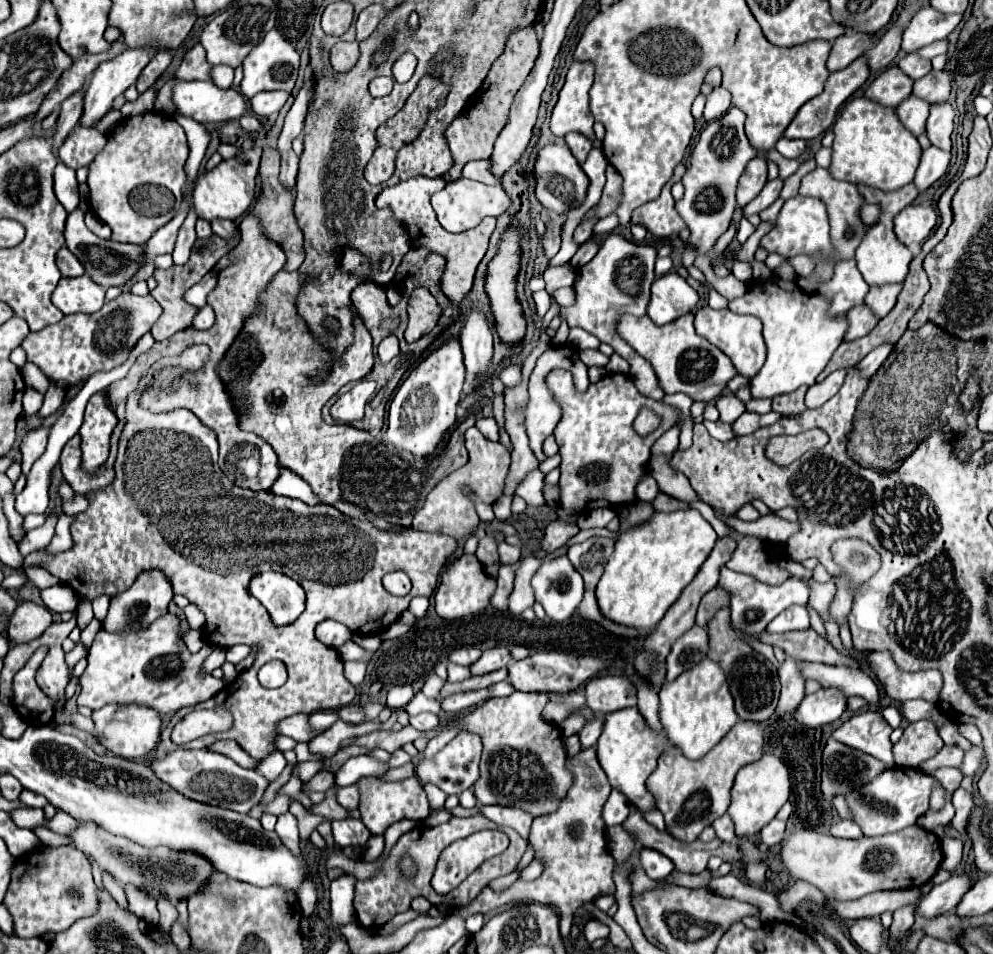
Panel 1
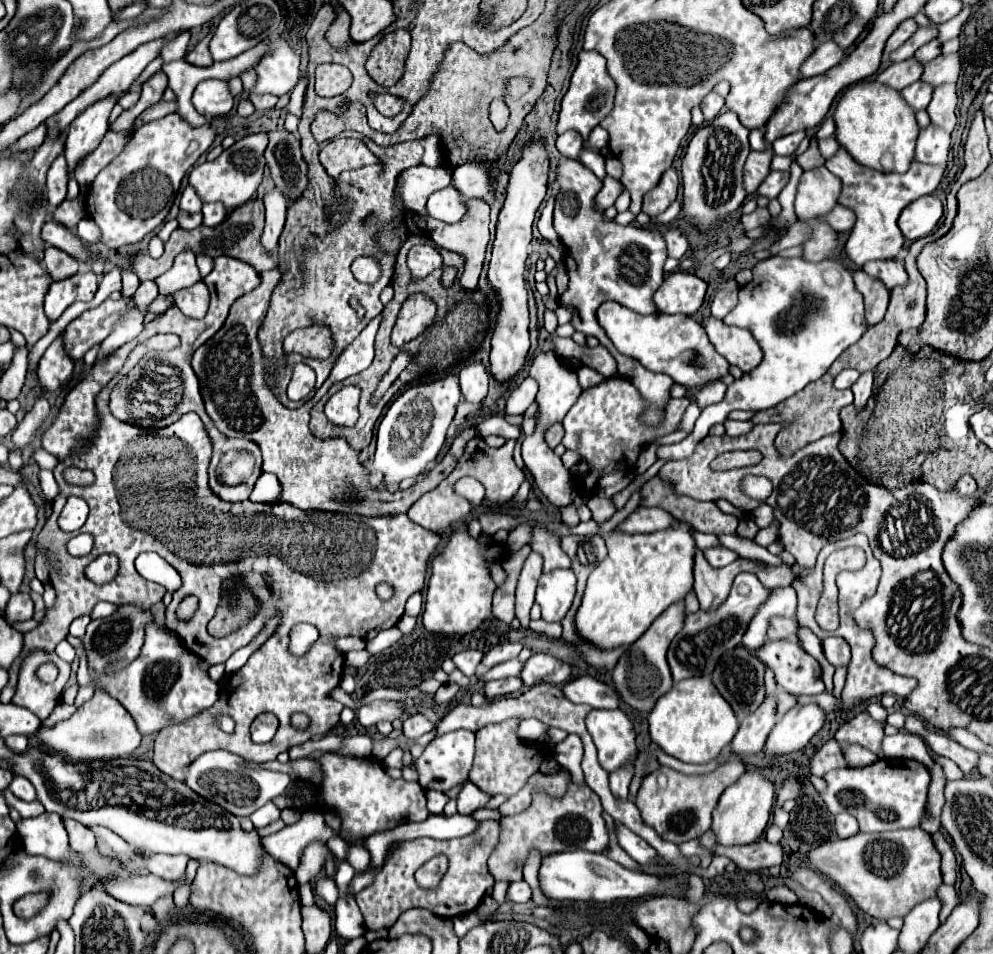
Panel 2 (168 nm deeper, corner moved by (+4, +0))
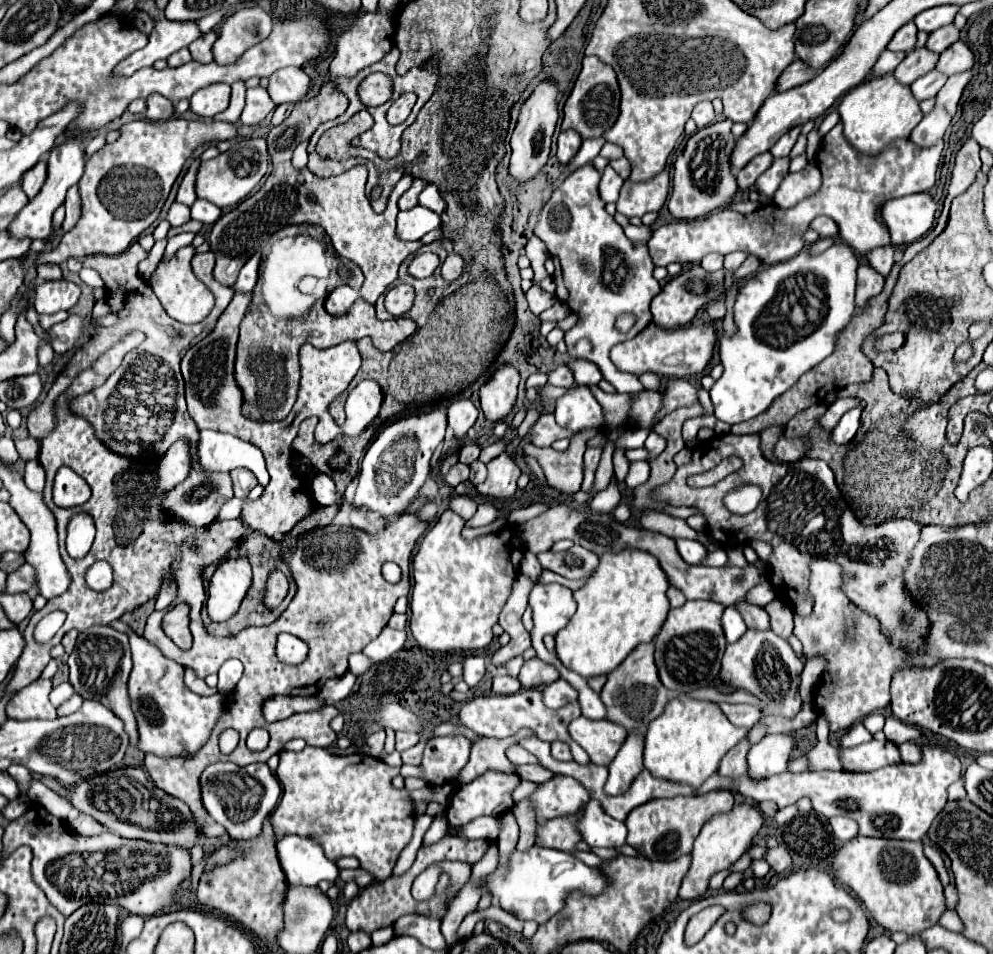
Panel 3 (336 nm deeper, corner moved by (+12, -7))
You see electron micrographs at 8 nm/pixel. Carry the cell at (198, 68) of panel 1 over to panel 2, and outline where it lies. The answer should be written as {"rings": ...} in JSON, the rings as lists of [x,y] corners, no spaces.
{"rings":[[[211,36],[203,38],[203,40],[195,46],[195,50],[189,52],[187,62],[195,64],[195,66],[211,66],[211,64],[213,64],[213,58],[211,58],[211,52],[209,52],[209,40],[211,40]]]}

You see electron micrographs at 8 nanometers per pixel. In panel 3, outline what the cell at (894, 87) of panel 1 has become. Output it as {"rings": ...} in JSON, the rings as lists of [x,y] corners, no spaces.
{"rings":[[[913,49],[893,71],[893,77],[897,79],[897,83],[909,85],[915,79],[923,77],[925,73],[929,73],[935,67],[937,59],[939,59],[939,55],[931,55],[931,51],[927,51],[927,49]]]}

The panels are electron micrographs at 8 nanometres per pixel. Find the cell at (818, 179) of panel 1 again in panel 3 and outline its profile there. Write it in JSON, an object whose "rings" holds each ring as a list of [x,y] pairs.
{"rings":[[[809,163],[803,171],[787,175],[787,179],[777,189],[777,195],[773,195],[773,201],[781,209],[791,209],[803,199],[815,195],[819,189],[821,189],[821,171],[815,163]]]}

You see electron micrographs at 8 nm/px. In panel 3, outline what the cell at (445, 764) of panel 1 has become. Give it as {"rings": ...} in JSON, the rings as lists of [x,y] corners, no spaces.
{"rings":[[[463,735],[429,739],[421,761],[421,779],[427,785],[453,783],[469,761],[469,749],[471,741]]]}

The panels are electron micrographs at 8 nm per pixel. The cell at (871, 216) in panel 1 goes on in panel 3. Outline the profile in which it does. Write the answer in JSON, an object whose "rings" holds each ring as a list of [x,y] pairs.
{"rings":[[[815,217],[809,225],[819,233],[819,237],[837,237],[837,223],[831,217]]]}

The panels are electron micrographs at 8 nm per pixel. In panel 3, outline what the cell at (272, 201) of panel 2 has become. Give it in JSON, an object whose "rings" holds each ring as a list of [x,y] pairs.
{"rings":[[[257,251],[241,269],[237,283],[233,285],[235,291],[251,291],[259,277],[259,265],[261,265],[261,251]]]}

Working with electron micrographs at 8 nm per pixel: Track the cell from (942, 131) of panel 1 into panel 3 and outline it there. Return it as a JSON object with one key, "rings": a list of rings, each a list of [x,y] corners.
{"rings":[[[971,71],[965,73],[957,73],[953,77],[947,79],[947,83],[941,87],[941,91],[935,97],[935,105],[943,107],[949,115],[955,115],[957,111],[957,103],[961,99],[961,93],[965,89],[965,85],[971,81]]]}

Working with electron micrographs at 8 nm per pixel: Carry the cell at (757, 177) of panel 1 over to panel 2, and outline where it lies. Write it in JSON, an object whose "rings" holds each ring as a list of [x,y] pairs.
{"rings":[[[761,150],[761,152],[751,152],[747,162],[745,162],[745,190],[747,194],[755,194],[759,184],[767,178],[767,174],[771,172],[771,158],[773,158],[773,150]]]}

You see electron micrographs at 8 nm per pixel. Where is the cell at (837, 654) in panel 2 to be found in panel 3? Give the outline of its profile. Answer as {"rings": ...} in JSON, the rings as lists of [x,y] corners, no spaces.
{"rings":[[[813,655],[813,657],[807,659],[805,669],[803,669],[803,675],[801,675],[801,687],[799,687],[803,701],[813,701],[811,689],[819,681],[819,677],[823,675],[825,667],[827,667],[827,659],[821,657],[821,655]]]}

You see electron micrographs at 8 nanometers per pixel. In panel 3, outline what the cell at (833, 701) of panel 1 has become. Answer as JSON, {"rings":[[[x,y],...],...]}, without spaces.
{"rings":[[[791,733],[765,735],[749,749],[749,775],[753,775],[753,779],[765,779],[765,775],[777,775],[787,771],[793,747],[795,739]]]}

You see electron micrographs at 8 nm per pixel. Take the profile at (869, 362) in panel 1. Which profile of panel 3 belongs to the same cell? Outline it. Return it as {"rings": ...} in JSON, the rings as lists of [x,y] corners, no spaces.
{"rings":[[[857,405],[857,407],[853,407],[853,409],[849,409],[843,417],[841,417],[841,421],[837,423],[837,427],[833,429],[833,439],[835,439],[835,443],[849,443],[851,439],[853,439],[853,435],[857,433],[857,429],[859,429],[859,423],[861,423],[861,411],[863,411],[863,407],[861,405]]]}

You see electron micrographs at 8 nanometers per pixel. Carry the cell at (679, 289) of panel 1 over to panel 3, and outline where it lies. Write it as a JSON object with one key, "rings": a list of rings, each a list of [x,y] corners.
{"rings":[[[691,267],[687,271],[683,271],[679,277],[671,279],[663,291],[659,295],[655,295],[655,299],[651,301],[651,313],[653,313],[653,323],[655,325],[661,325],[661,327],[681,327],[685,323],[689,323],[697,309],[707,305],[709,301],[717,299],[721,293],[725,293],[725,287],[723,287],[723,277],[725,277],[725,271],[717,271],[717,273],[707,273],[703,267]]]}

